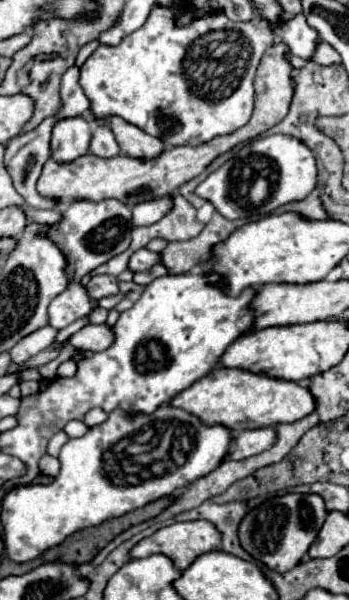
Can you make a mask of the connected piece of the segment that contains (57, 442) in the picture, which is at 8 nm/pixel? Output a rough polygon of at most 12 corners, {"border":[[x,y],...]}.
{"border":[[64,431],[50,439],[48,453],[58,455],[70,437]]}

